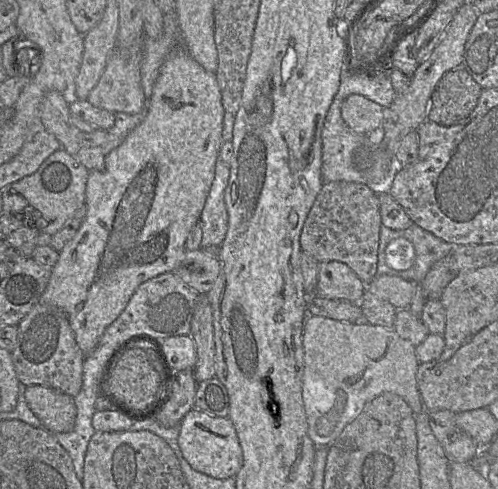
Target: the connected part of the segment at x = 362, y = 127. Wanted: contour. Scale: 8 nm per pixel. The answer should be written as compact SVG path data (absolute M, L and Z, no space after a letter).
M353 94L343 101L341 116L353 131L370 134L380 132L386 110L363 95Z

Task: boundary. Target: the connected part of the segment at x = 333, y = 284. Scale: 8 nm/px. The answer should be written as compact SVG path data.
M339 261L319 262L315 295L359 303L365 290L366 284L346 264Z

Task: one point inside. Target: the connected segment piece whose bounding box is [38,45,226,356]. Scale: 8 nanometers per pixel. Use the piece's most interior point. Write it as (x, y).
(141, 207)

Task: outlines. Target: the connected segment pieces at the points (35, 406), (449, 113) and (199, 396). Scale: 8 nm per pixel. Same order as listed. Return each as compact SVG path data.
M41 385L27 386L24 396L43 428L51 433L73 430L77 414L73 397Z
M450 70L430 97L427 119L443 126L465 120L476 107L482 87L465 70Z
M217 377L198 383L194 408L213 416L228 417L229 396L225 386Z

